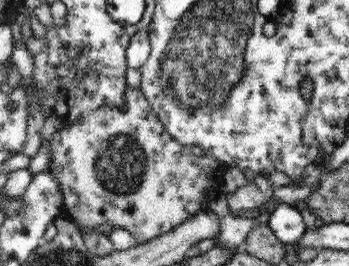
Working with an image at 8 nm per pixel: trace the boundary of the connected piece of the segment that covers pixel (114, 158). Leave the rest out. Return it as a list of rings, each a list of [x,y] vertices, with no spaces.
[[[127,87],[123,93],[124,102],[119,106],[104,105],[104,107],[98,107],[92,114],[84,114],[78,118],[75,122],[70,122],[65,126],[60,126],[59,129],[53,134],[51,139],[51,149],[53,150],[49,166],[50,172],[56,177],[56,182],[60,184],[60,192],[62,192],[62,212],[65,217],[72,220],[72,223],[76,224],[76,227],[80,231],[86,231],[86,229],[94,229],[98,232],[108,235],[114,228],[127,229],[133,237],[133,243],[135,245],[142,245],[156,239],[159,235],[169,232],[173,227],[180,225],[183,221],[190,219],[193,215],[196,215],[202,210],[208,211],[207,199],[210,190],[218,183],[216,181],[216,175],[220,171],[222,163],[216,158],[209,156],[198,157],[191,152],[190,147],[186,147],[184,144],[177,142],[164,127],[162,121],[157,114],[152,110],[151,104],[146,100],[144,92],[140,87],[132,88]]]

